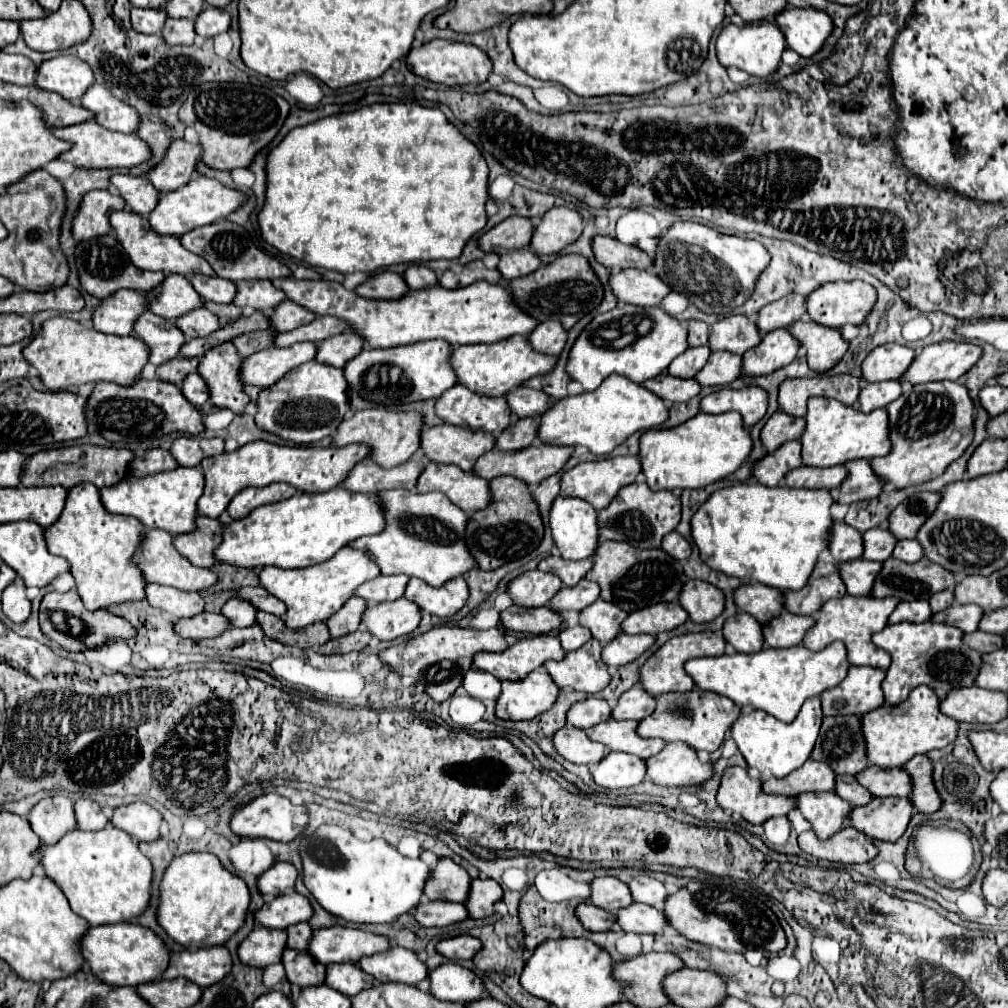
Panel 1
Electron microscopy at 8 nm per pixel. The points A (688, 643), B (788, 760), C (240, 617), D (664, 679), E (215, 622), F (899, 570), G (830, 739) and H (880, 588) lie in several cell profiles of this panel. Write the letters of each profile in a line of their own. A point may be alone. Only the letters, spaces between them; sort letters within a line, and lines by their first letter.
A D
B
C
E
F H
G

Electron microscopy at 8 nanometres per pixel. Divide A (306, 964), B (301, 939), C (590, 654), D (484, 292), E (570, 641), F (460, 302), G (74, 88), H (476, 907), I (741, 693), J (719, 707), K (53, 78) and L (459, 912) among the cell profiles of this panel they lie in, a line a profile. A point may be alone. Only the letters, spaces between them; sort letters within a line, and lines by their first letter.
A
B
C
D F
E
G K
H
I
J
L

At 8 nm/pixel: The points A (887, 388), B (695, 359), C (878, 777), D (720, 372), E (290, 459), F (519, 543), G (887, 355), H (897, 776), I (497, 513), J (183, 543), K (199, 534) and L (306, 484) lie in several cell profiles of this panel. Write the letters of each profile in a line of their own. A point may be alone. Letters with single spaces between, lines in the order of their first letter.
A
B
C H
D
E L
F I
G
J K

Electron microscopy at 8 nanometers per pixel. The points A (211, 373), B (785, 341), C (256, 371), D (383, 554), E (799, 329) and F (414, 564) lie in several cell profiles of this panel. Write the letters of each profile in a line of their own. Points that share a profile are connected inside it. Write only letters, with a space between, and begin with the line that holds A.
A
B
C
D F
E

